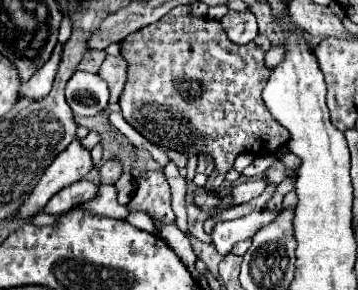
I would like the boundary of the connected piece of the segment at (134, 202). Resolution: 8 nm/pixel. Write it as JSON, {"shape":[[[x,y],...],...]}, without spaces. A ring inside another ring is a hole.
{"shape":[[[146,171],[142,173],[142,179],[138,179],[134,196],[128,203],[128,211],[141,211],[158,218],[155,214],[157,209],[159,214],[163,214],[161,218],[164,223],[166,223],[164,218],[167,224],[175,221],[175,214],[170,207],[170,187],[164,175],[160,171]]]}

